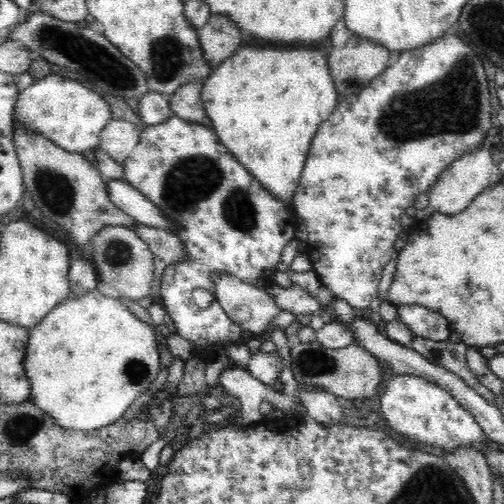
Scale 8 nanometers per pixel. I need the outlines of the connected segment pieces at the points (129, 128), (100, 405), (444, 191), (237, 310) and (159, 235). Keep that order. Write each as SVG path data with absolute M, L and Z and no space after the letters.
M110 119L100 133L100 149L121 165L139 143L141 127L122 119Z
M96 288L84 296L68 297L29 332L24 355L24 371L31 386L28 399L68 430L94 431L114 424L161 371L155 330L134 316L123 302L104 296Z
M487 144L478 150L474 150L474 152L464 154L462 158L458 158L456 162L452 162L452 164L440 174L440 178L436 180L436 184L432 184L432 188L427 192L429 198L428 204L434 208L435 212L439 212L440 214L447 214L448 216L460 214L468 208L468 204L474 202L474 198L476 198L478 194L482 194L484 190L496 186L501 180L502 171L500 171L500 167L494 163L488 151Z
M220 272L212 276L212 281L216 302L245 332L258 336L283 311L270 293L231 274Z
M134 223L131 229L149 246L154 257L154 280L148 295L153 303L160 295L160 282L164 269L172 263L179 263L185 259L184 245L181 240L166 229L154 228L142 223Z

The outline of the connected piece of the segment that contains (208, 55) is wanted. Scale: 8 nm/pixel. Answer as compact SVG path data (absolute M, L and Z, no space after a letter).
M211 14L210 20L197 29L204 57L213 69L243 46L240 31L225 14Z

